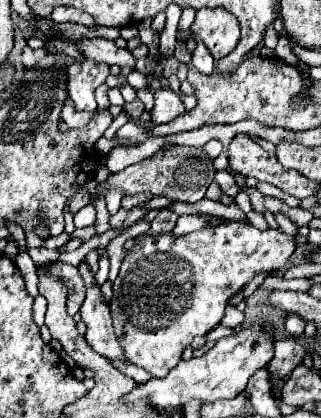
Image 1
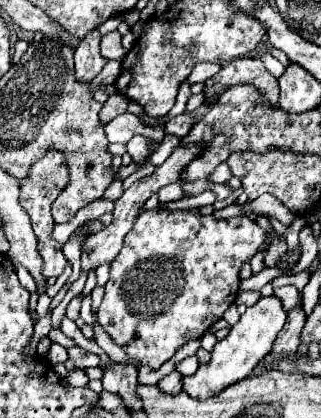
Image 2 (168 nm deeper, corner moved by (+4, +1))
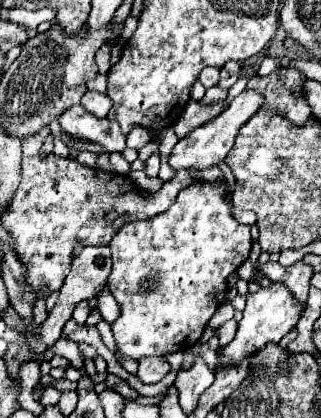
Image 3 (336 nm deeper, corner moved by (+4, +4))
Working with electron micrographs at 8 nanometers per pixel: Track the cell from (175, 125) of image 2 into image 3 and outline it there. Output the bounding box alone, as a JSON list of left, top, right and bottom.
[202,87,228,105]

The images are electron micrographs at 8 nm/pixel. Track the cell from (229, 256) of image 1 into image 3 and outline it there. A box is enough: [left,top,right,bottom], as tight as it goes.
[108,183,252,359]

